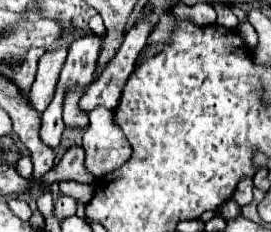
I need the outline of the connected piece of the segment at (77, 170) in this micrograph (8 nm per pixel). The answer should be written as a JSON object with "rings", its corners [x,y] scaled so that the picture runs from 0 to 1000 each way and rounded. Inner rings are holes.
{"rings":[[[269,629],[262,647],[247,647],[247,664],[225,681],[225,698],[203,724],[188,724],[173,750],[151,759],[151,793],[159,802],[188,802],[196,784],[240,784],[240,776],[336,793],[343,759],[321,733],[299,733],[306,681],[314,681],[306,638]]]}

